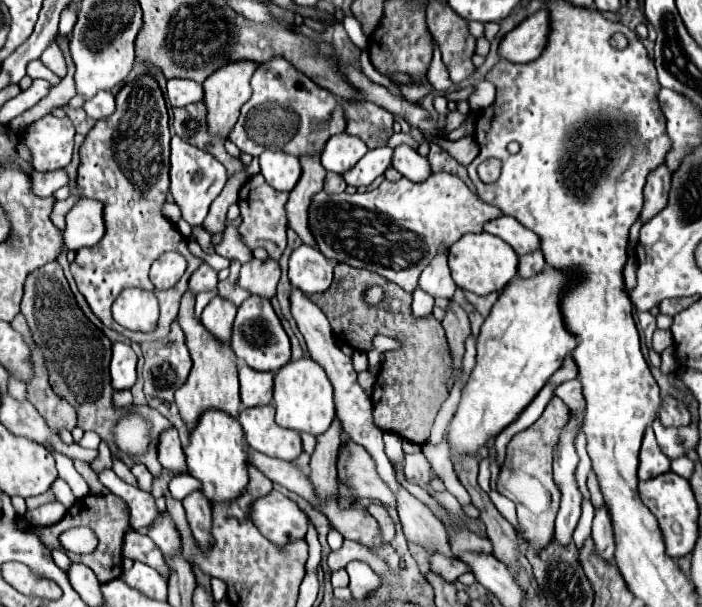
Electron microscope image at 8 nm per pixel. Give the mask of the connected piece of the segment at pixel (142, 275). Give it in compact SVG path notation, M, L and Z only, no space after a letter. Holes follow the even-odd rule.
M143 76L123 86L117 94L117 110L107 120L95 124L79 148L81 164L77 168L77 192L83 198L99 200L105 206L105 236L91 248L81 248L71 262L71 274L79 292L85 296L93 314L107 326L133 342L163 340L171 322L177 318L181 296L187 290L189 276L205 262L189 252L177 226L163 214L169 194L169 126L163 92L151 76ZM161 252L179 252L187 258L187 272L169 290L155 290L149 280L151 264ZM125 288L145 288L155 292L161 318L155 332L129 332L111 318L111 304Z

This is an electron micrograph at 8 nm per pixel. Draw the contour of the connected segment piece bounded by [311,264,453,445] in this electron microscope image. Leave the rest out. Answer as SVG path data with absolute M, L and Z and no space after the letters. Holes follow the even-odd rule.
M337 264L331 288L319 294L311 294L311 300L331 322L335 338L341 338L355 350L373 350L373 338L377 334L401 342L401 348L389 350L383 356L381 372L371 394L373 419L375 425L383 431L397 432L415 444L423 444L430 436L441 402L445 402L449 396L447 382L451 380L453 372L451 350L441 322L435 316L415 318L411 314L411 292L405 292L397 284L383 280L383 276L371 270L353 268L349 264ZM369 284L387 284L387 298L379 306L367 306L363 302L363 292Z

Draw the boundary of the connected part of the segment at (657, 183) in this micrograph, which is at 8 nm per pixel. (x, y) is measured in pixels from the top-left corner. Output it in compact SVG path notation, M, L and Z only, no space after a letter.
M659 164L653 172L649 172L645 188L643 188L643 210L641 210L641 220L647 222L651 216L655 216L655 212L663 210L663 204L667 204L667 188L669 188L669 178L671 172L667 168L667 164Z

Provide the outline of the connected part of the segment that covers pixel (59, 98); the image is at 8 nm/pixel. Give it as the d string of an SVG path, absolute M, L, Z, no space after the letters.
M57 38L61 50L65 52L65 58L67 58L67 76L55 86L51 88L51 92L41 100L37 102L33 108L29 108L27 112L23 112L21 116L13 118L11 120L11 130L21 134L29 124L33 124L35 120L43 118L45 114L49 114L53 108L59 108L59 106L65 106L73 96L75 96L75 84L73 84L73 72L75 72L75 66L71 64L71 58L69 58L69 50L67 50L67 40L61 40Z

